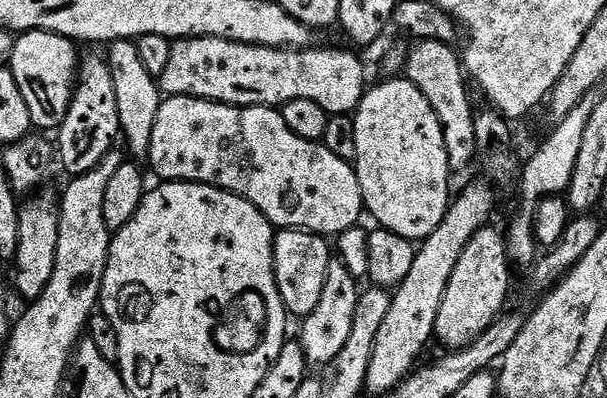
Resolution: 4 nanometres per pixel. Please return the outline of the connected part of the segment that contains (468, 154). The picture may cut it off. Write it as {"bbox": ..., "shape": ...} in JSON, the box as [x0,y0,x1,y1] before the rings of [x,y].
{"bbox":[405,42,476,172],"shape":[[[418,42],[415,47],[415,50],[411,49],[407,53],[405,77],[413,86],[420,88],[424,100],[432,104],[444,132],[448,164],[451,171],[458,172],[476,158],[475,111],[470,110],[470,98],[466,95],[467,83],[464,81],[462,59],[453,45],[444,42]]]}

